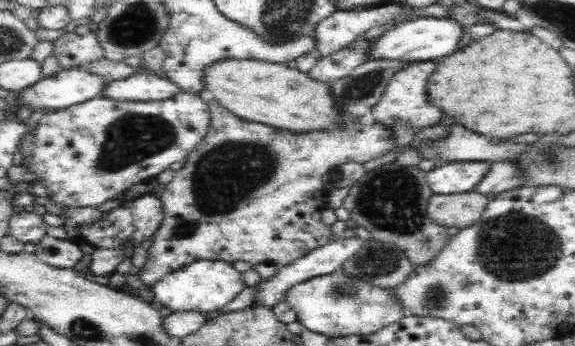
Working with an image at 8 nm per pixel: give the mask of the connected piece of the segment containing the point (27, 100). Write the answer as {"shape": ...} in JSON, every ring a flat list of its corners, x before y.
{"shape":[[78,67,40,78,34,85,20,91,16,102,21,107,43,110,62,110,89,99,97,98,110,83,109,79]]}

